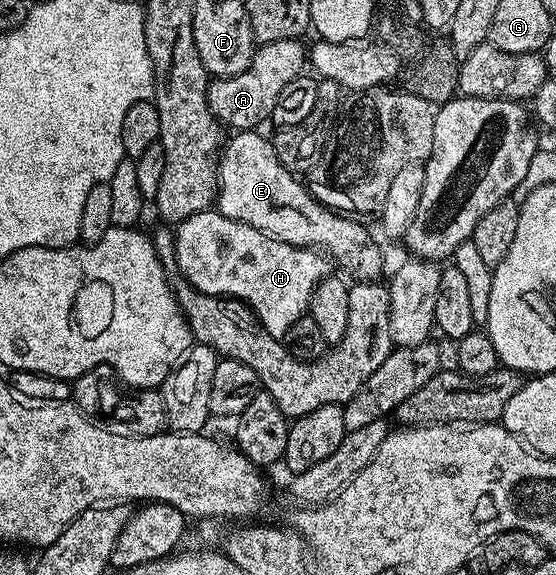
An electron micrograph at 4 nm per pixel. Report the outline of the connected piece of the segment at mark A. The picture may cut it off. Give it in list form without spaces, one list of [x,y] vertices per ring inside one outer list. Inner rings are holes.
[[[286,39],[285,41],[273,41],[265,43],[255,48],[255,56],[251,59],[251,64],[240,75],[228,77],[215,77],[207,84],[207,110],[220,124],[235,127],[236,132],[249,131],[258,128],[262,119],[266,120],[270,116],[273,105],[277,105],[277,93],[293,81],[293,77],[304,74],[305,71],[305,49],[300,46],[299,39]]]

